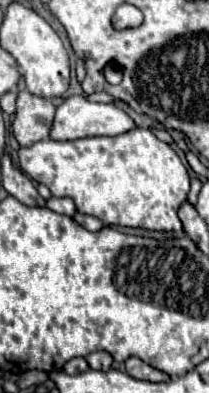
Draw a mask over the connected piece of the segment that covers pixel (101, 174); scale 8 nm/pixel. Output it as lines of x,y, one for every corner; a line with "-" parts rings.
133,128
127,134
105,138
81,138
81,140
39,140
27,148
19,148
21,170
45,184
55,198
71,198
77,212
99,218
107,226
131,226
155,232
179,232
181,220
177,218
179,206
187,200
189,174
177,152
161,142
151,130

